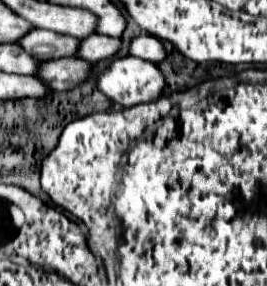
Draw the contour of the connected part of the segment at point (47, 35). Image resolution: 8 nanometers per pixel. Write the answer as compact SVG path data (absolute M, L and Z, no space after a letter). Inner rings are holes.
M34 29L18 41L38 61L50 61L60 57L74 57L80 47L80 39L70 35L58 35L46 29Z

